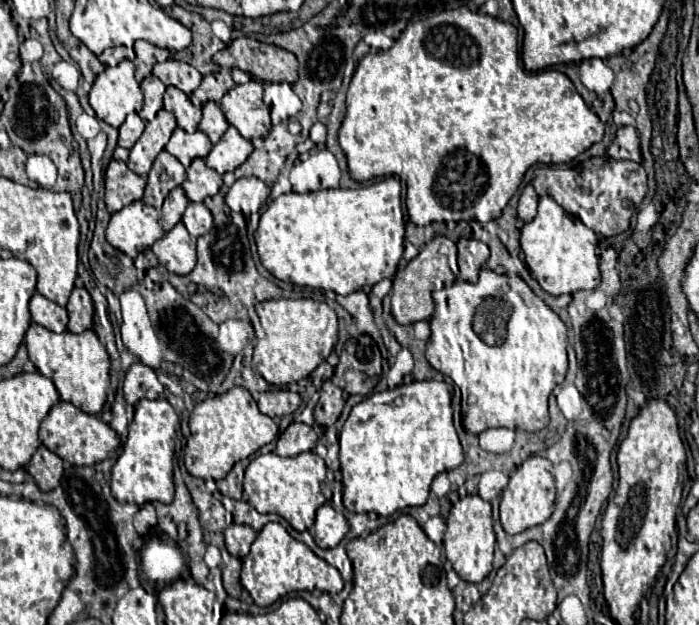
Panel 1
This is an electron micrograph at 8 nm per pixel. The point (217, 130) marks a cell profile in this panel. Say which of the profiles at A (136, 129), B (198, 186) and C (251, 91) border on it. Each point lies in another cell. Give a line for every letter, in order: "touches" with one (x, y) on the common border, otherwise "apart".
A: apart
B: apart
C: touches (224, 114)

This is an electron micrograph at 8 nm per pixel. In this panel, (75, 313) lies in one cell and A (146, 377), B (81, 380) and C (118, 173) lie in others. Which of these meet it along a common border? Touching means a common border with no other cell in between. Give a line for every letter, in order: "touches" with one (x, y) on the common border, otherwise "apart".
A: apart
B: touches (78, 333)
C: apart

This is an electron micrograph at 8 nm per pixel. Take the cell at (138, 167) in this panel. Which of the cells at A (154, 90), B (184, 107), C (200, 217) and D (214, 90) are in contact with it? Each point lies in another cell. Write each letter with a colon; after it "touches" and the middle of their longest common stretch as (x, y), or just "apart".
A: touches (155, 115)
B: touches (173, 116)
C: apart
D: apart

